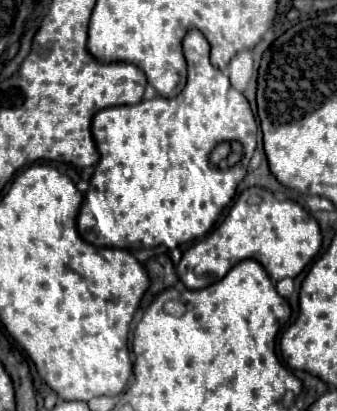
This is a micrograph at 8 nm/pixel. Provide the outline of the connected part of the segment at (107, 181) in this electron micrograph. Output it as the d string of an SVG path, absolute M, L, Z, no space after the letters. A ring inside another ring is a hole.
M192 29L186 37L184 37L184 55L186 55L186 61L188 61L188 83L186 87L182 89L180 95L172 97L172 99L164 99L164 97L154 97L150 101L142 101L142 103L136 103L136 105L118 105L118 107L108 107L108 109L102 109L94 115L94 121L92 121L92 135L94 135L94 141L96 141L96 147L100 151L100 163L96 165L96 171L90 179L90 187L84 195L84 203L80 207L80 213L78 213L78 233L84 237L84 241L96 245L96 247L120 247L120 249L128 249L128 251L136 251L136 249L142 249L142 247L158 247L158 245L166 245L170 249L182 245L182 243L190 243L190 241L196 241L200 237L204 237L212 227L214 223L220 219L222 211L226 209L226 205L232 201L234 193L236 193L236 187L238 183L244 179L246 175L246 167L254 155L254 149L256 149L256 131L258 131L258 125L256 125L256 119L254 119L254 113L250 109L250 103L246 101L246 97L236 91L228 77L216 69L212 63L210 63L210 43L206 41L206 37L198 31L198 29ZM232 145L240 145L242 151L236 151ZM220 147L218 151L226 151L224 147L230 147L228 153L222 153L222 155L214 155L214 149Z

